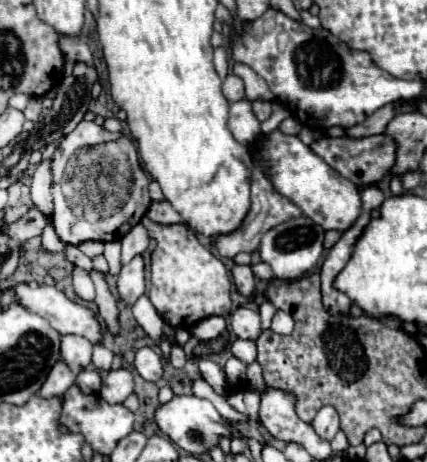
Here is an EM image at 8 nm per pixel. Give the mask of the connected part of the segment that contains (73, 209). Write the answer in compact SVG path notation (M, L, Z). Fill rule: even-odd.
M82 120L66 134L52 158L52 196L54 196L54 228L64 244L80 244L86 240L112 242L120 240L134 228L150 208L148 176L144 174L136 146L128 136L110 134L94 122ZM116 142L116 150L104 152L104 144ZM92 148L92 160L100 166L82 166L82 152Z

